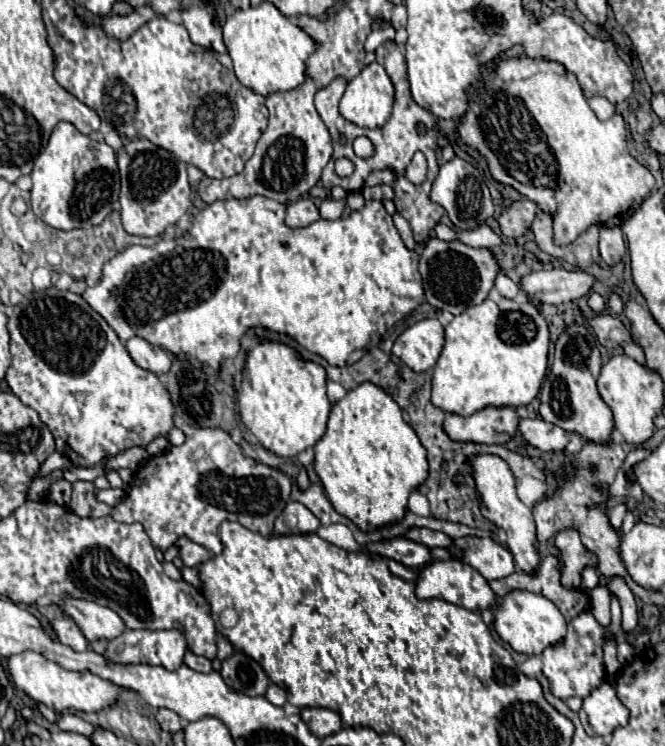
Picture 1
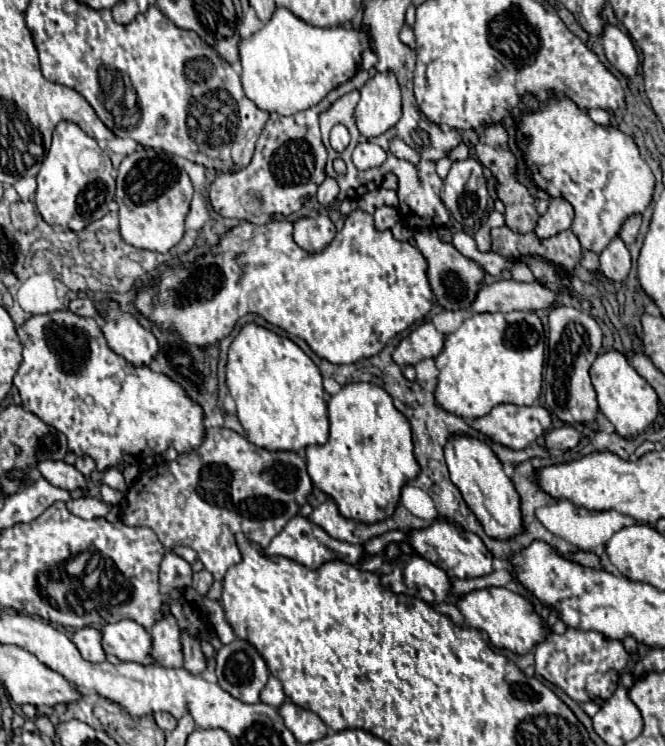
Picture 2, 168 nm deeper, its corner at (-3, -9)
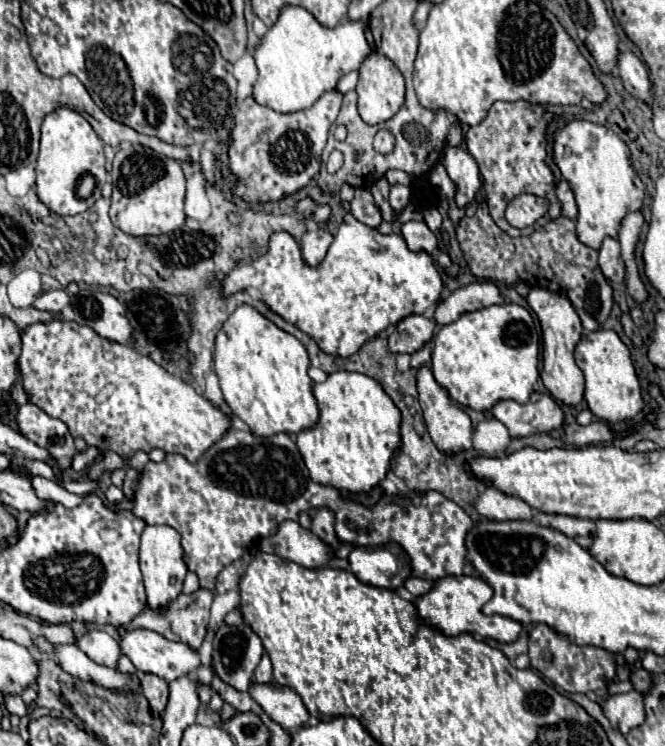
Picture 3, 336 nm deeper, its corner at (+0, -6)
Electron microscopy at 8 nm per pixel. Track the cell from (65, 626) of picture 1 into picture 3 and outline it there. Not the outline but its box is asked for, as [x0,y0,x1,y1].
[78,627,122,669]

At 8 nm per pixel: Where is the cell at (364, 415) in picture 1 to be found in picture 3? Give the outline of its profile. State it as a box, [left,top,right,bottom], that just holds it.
[296,371,400,493]

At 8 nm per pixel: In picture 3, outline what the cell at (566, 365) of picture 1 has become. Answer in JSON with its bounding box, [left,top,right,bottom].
[526,287,584,405]

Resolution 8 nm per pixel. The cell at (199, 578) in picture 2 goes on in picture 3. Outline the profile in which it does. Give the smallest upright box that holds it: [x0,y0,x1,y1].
[120,589,212,649]

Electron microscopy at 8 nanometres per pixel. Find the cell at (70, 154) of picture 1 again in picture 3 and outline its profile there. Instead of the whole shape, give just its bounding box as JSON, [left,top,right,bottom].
[36,107,106,215]

